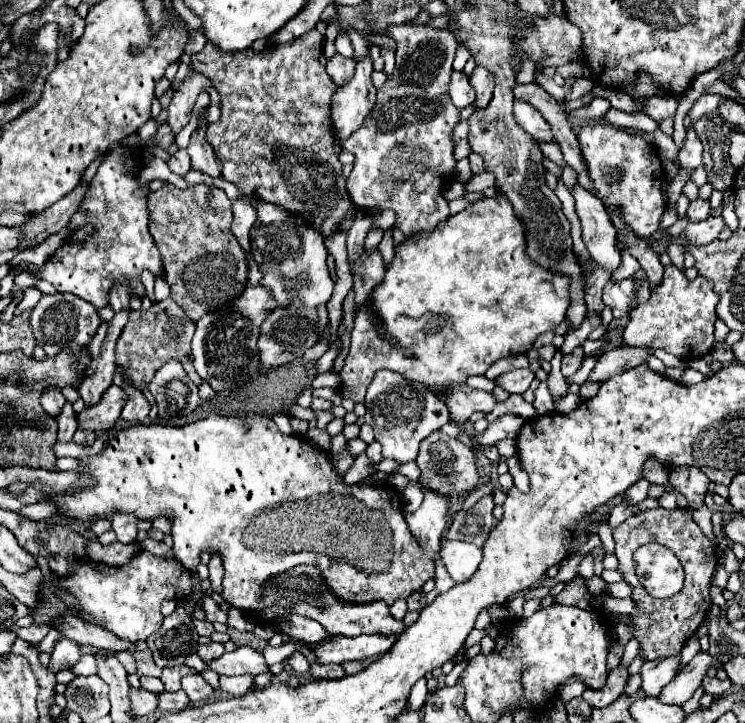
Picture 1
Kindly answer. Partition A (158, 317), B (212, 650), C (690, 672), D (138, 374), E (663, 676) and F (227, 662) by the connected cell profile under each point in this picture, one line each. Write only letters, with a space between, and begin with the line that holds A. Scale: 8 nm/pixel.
A D
B
C
E
F

